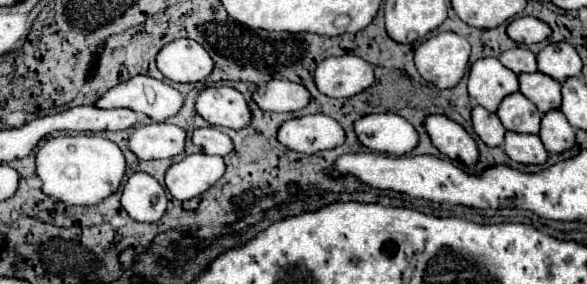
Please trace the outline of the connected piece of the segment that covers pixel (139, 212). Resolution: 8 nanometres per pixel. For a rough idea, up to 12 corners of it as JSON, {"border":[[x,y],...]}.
{"border":[[134,173],[122,207],[140,223],[156,223],[166,193],[148,173]]}

